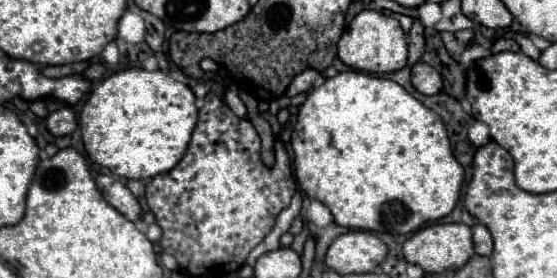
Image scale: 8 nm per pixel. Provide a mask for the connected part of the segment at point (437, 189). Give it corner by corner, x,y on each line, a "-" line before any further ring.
348,70
328,77
308,93
298,111
291,146
299,188
308,197
322,201
332,211
334,221
348,229
412,233
428,221
446,217
454,209
464,183
464,169
452,155
442,119
398,83
362,71

